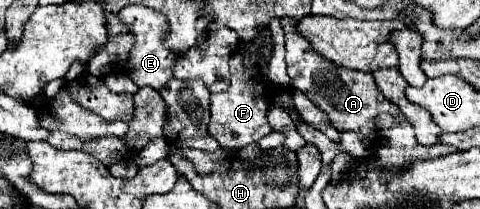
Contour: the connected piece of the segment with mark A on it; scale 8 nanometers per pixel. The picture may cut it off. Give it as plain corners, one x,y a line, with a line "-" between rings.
284,16
282,18
282,30
284,30
284,38
286,38
286,64
288,64
288,76
292,78
294,82
294,88
304,92
318,108
322,108
328,116
330,116
330,122
334,124
334,128
338,132
360,132
360,134
376,134
376,116
382,114
382,112
388,112
388,114
394,114
398,112
398,108
394,104
390,104
382,92
378,92
378,86
374,84
374,76
372,74
366,74
366,72
358,72
358,70
348,70
348,68
340,68
336,66
334,62
326,60
322,54
314,52
314,48
310,46
310,42
296,30
298,26
298,20
290,18
290,16

